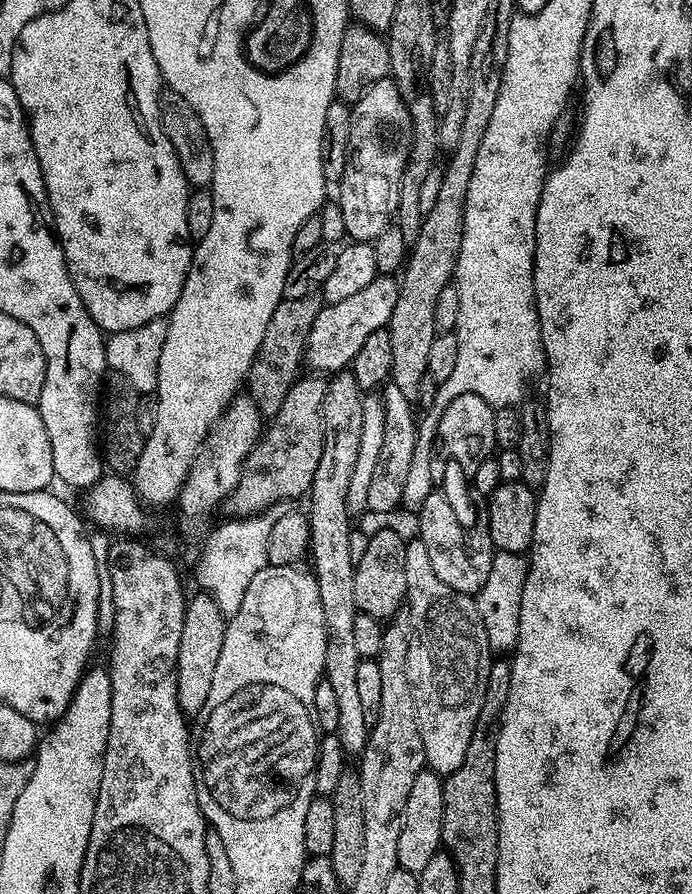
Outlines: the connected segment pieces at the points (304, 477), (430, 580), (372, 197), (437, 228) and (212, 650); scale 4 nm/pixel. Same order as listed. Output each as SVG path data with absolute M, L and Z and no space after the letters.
M320 374L301 375L293 384L290 394L286 394L286 402L282 402L282 410L271 417L254 450L250 450L238 486L228 495L229 517L255 516L267 508L283 505L283 500L296 500L311 489L314 470L318 470L322 458L327 389L328 380Z
M419 538L409 539L406 543L406 590L406 615L412 622L410 654L406 654L406 674L414 694L414 710L418 714L418 730L422 734L424 763L437 776L447 778L451 772L458 770L458 766L462 766L466 750L470 747L470 738L474 738L478 714L486 698L494 650L488 641L486 626L482 624L476 609L475 599L467 592L446 586L446 582L434 574L430 550L426 550Z
M395 80L374 82L351 105L348 161L338 185L338 203L346 218L348 236L356 242L373 242L393 223L408 154L412 149L410 110Z
M460 200L456 216L436 216L436 207L425 213L419 236L411 247L403 276L400 280L398 300L389 320L391 348L391 383L398 386L406 399L415 403L420 397L422 378L427 376L430 351L438 329L434 322L434 309L438 295L453 281L462 246L462 229L465 225L465 202Z
M200 590L197 593L197 596L189 595L184 606L182 642L178 642L176 667L178 706L188 718L196 715L199 717L213 699L210 686L214 686L214 669L218 666L218 658L222 654L222 642L226 638L226 618L222 610L218 610L218 602L214 602L209 592Z

